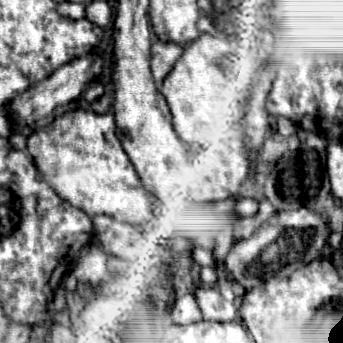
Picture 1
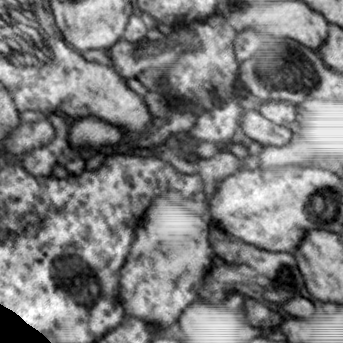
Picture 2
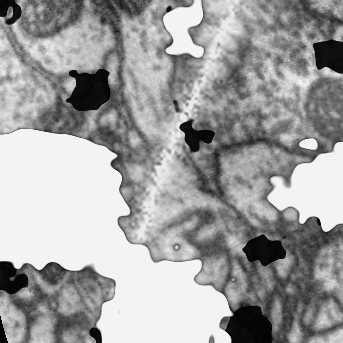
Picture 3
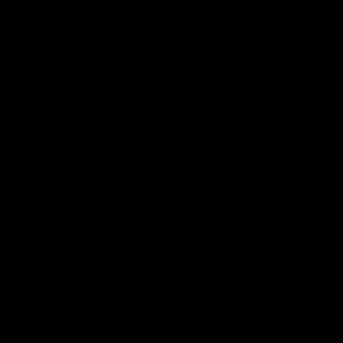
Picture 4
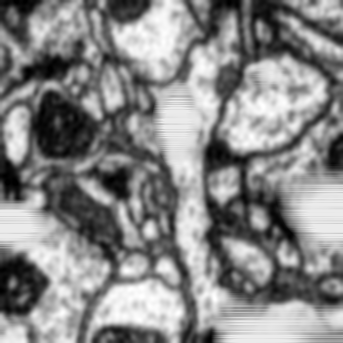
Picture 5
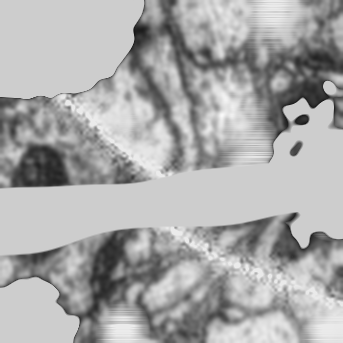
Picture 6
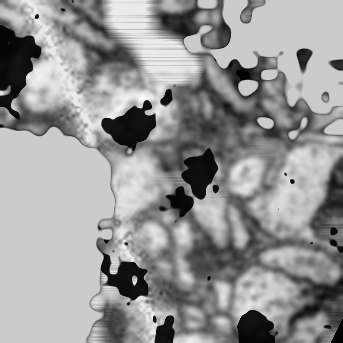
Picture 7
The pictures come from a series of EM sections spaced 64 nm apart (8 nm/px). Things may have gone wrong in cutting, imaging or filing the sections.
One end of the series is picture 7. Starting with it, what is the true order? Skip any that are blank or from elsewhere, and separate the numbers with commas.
7, 6, 1, 5, 3, 2

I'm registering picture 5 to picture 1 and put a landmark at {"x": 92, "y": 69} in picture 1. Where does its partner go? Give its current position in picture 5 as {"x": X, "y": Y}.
{"x": 265, "y": 13}

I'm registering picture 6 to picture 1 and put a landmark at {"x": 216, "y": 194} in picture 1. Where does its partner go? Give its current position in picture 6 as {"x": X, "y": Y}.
{"x": 224, "y": 141}

